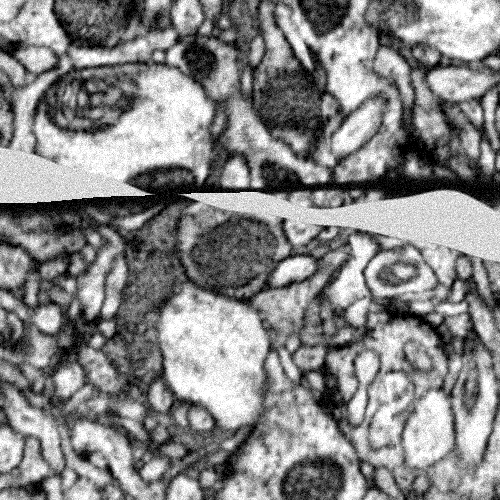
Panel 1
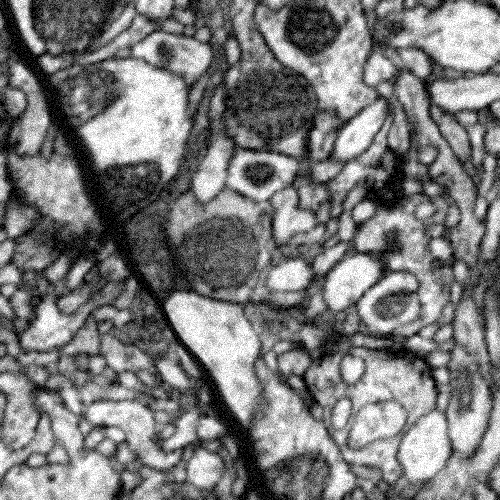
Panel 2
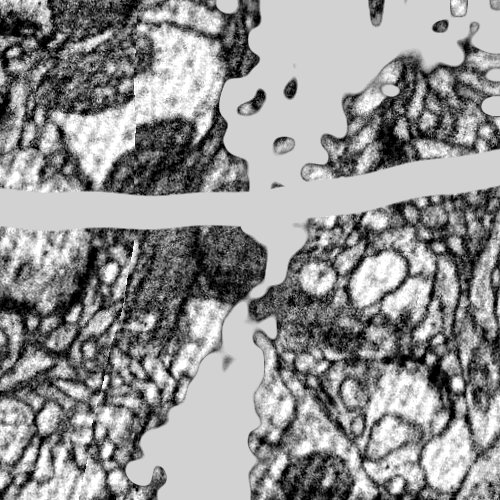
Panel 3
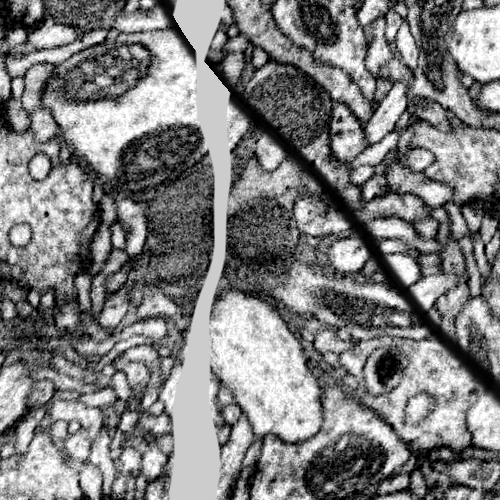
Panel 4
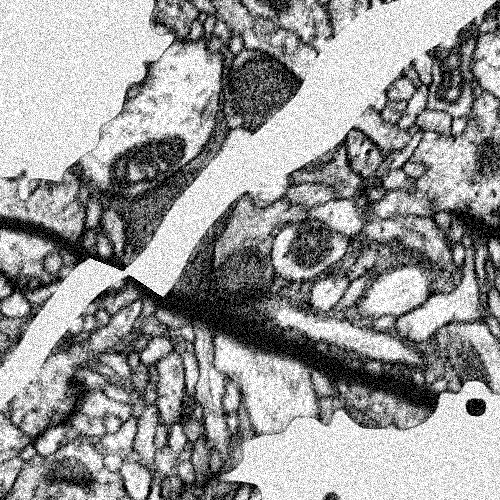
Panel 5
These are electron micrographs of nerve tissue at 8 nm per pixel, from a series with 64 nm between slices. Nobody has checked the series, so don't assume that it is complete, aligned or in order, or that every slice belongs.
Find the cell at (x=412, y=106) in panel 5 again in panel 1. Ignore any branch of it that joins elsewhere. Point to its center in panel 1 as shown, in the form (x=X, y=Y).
(x=364, y=123)

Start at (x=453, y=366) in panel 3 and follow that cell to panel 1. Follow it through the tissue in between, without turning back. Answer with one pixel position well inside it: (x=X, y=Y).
(x=460, y=326)

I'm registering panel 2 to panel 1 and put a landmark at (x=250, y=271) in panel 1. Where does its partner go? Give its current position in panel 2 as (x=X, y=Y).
(x=237, y=276)

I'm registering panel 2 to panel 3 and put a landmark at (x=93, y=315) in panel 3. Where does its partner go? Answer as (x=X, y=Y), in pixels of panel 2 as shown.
(x=111, y=279)

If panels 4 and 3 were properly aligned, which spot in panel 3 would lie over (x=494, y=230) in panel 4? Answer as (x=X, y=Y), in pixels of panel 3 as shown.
(x=481, y=227)

